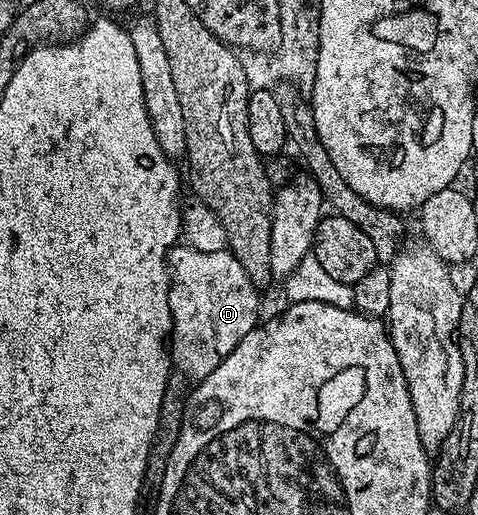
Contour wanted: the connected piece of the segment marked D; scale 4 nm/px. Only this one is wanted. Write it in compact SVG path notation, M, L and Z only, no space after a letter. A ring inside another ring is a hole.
M178 244L169 250L169 267L170 363L176 373L198 382L217 370L239 340L258 325L260 293L228 249L199 252Z

